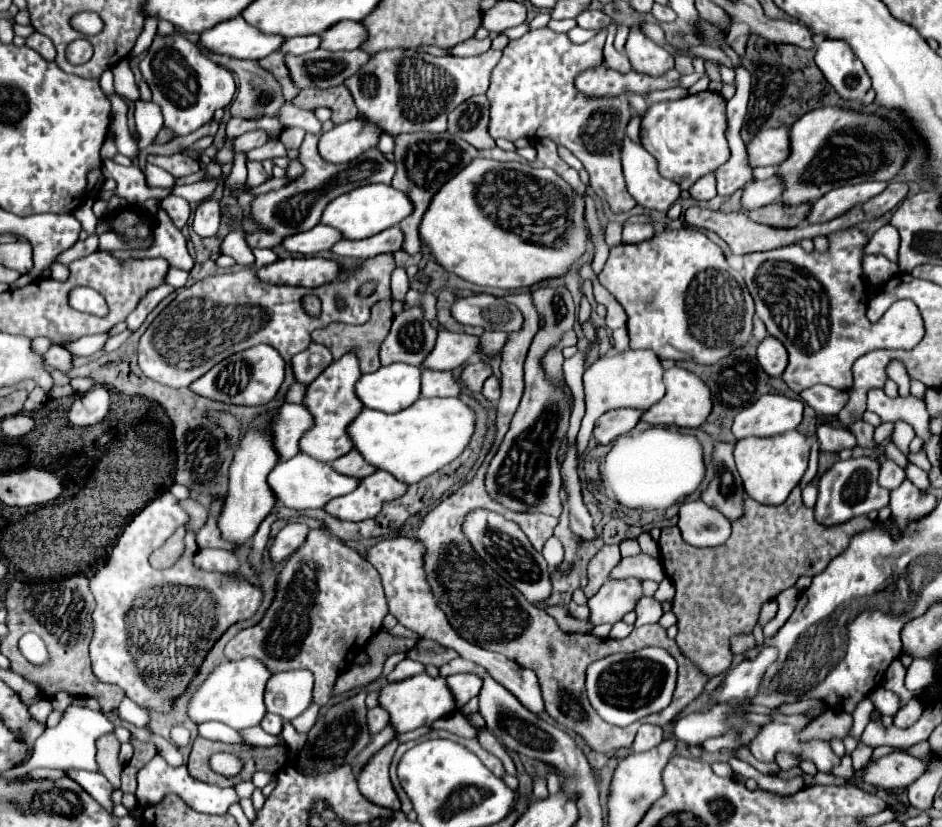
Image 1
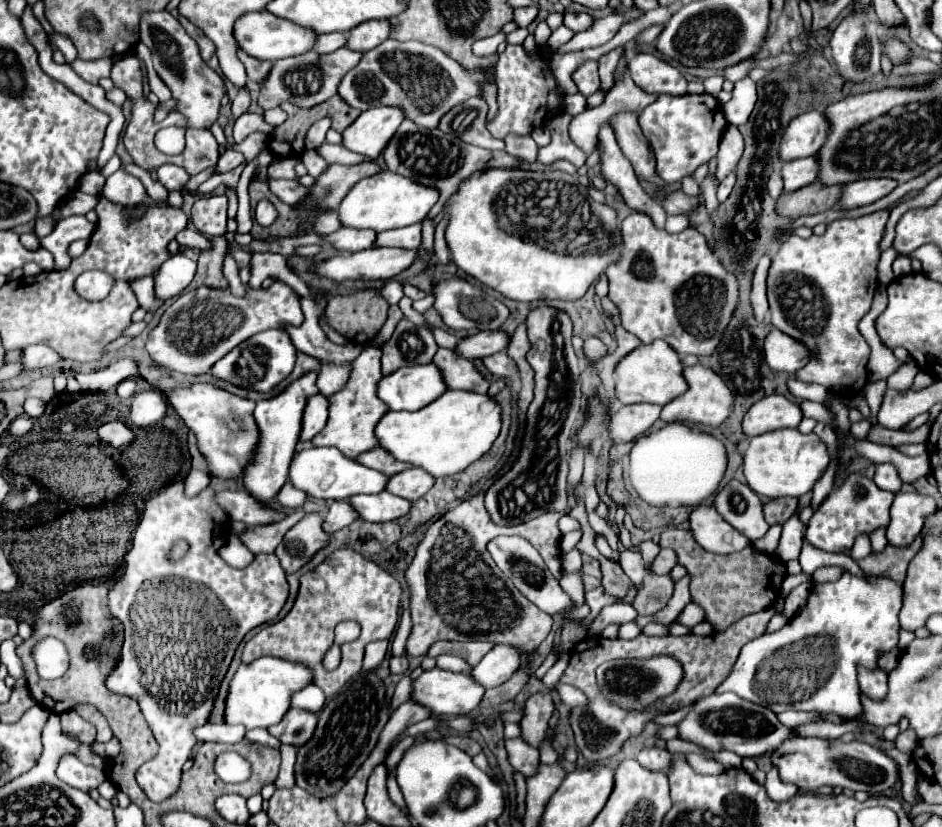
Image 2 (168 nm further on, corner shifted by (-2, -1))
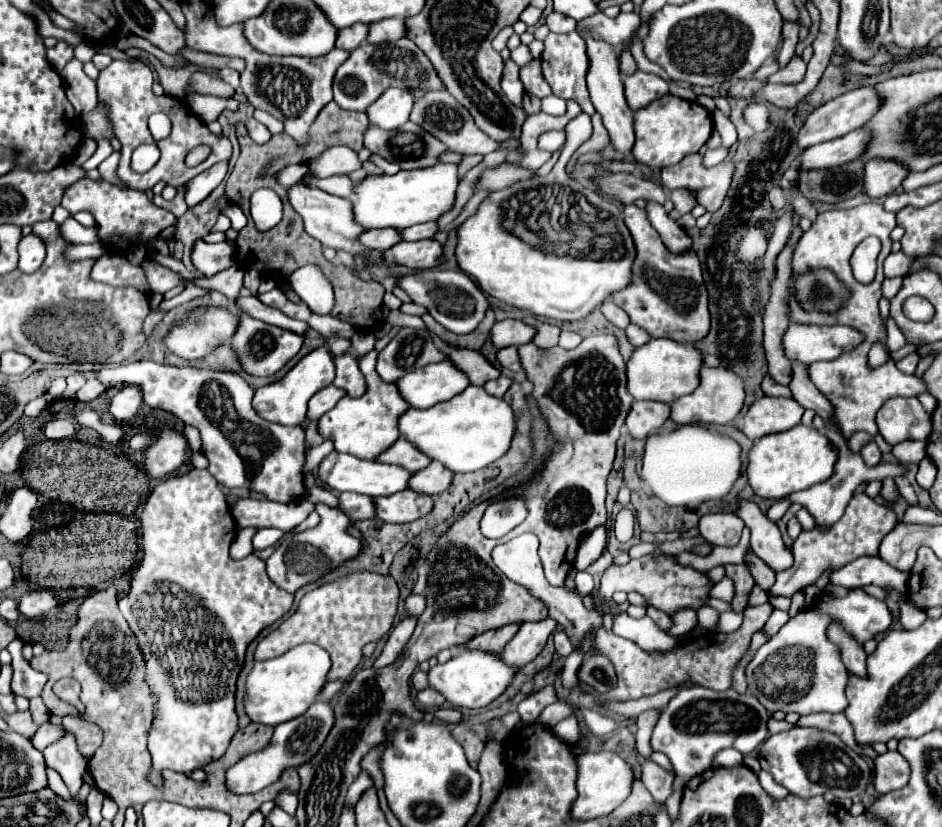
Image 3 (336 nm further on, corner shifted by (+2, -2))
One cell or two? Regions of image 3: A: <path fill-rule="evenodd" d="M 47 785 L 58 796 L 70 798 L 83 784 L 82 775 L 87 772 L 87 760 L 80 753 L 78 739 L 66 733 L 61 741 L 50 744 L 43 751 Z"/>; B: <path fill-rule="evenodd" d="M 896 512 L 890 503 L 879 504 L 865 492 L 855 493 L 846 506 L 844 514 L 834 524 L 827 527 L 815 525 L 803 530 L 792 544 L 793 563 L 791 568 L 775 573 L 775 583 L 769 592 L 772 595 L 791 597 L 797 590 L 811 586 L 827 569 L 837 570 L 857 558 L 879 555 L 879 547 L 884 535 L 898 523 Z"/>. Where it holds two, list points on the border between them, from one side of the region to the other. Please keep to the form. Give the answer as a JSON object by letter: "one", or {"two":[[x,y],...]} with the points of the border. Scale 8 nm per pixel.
{"A":{"two":[[45,765],[48,765],[61,778],[70,795]]},"B":"one"}

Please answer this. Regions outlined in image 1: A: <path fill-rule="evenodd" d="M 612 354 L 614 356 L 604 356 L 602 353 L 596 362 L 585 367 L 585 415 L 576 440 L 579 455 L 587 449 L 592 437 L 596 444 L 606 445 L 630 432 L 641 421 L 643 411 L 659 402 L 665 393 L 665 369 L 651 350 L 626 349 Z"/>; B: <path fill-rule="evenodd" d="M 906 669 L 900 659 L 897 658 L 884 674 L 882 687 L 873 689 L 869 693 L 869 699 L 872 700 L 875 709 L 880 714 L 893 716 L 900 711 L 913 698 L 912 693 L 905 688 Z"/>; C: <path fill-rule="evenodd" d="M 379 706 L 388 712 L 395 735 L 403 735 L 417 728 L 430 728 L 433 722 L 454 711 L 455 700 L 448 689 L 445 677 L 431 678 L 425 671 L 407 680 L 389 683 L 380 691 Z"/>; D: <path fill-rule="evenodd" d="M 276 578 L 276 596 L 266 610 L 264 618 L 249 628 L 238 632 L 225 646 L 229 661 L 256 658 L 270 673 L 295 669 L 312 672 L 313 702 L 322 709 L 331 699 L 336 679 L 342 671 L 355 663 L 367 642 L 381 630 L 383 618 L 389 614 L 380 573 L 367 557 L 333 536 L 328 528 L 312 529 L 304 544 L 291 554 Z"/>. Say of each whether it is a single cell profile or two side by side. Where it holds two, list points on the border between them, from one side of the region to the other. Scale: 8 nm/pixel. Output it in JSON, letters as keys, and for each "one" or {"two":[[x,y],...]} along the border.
{"A":{"two":[[642,411],[634,407],[609,409],[594,424],[593,436]]},"B":{"two":[[882,687],[893,691],[899,697],[901,708]]},"C":"one","D":"one"}

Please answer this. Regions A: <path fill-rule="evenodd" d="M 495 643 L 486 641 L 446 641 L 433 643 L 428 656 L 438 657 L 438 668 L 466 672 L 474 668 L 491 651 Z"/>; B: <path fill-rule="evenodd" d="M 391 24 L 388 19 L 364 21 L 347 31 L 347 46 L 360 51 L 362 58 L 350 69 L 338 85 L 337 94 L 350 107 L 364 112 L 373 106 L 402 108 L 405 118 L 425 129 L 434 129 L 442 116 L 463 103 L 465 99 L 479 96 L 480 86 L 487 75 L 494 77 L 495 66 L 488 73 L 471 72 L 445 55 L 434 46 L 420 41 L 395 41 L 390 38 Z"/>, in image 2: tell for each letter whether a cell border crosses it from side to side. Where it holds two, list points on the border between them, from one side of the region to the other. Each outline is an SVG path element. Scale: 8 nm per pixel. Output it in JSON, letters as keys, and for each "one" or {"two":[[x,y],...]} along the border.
{"A":{"two":[[437,656],[445,653],[459,655],[470,668]]},"B":{"two":[[389,38],[386,38],[362,54]]}}

